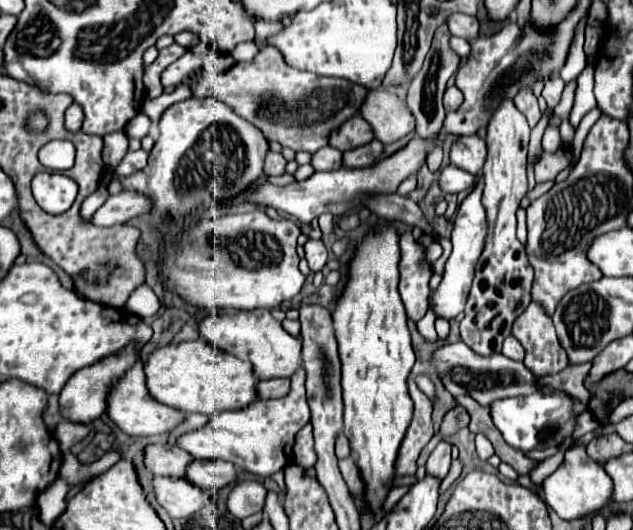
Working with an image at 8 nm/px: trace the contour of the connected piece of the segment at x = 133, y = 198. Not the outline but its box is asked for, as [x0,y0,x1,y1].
[92,190,150,228]

